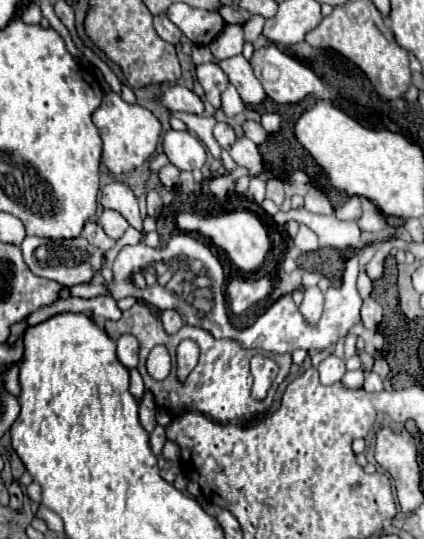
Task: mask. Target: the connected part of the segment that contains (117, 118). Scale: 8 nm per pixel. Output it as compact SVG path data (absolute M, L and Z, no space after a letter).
M109 92L103 98L103 104L93 114L93 124L97 126L103 140L103 164L113 174L125 174L151 160L157 152L157 144L161 138L161 122L143 106L127 104L119 94Z

